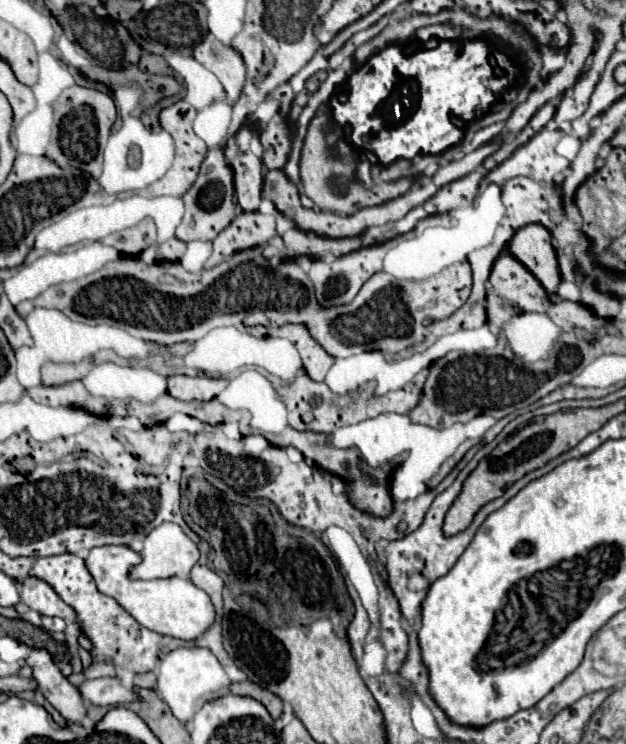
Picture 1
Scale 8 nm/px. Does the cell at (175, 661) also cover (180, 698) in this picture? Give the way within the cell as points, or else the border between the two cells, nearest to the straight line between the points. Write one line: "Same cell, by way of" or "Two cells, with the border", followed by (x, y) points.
Same cell, by way of (175, 681)

